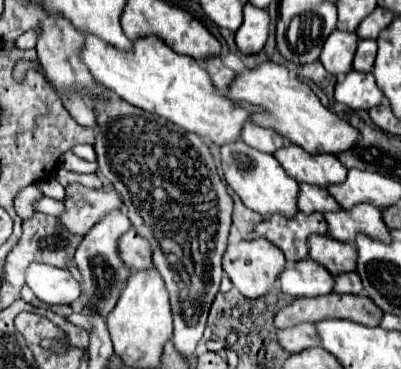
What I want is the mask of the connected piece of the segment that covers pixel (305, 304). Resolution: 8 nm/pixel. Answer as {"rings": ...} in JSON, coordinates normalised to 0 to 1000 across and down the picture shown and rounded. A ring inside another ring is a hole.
{"rings":[[[813,797],[788,808],[743,808],[698,840],[683,862],[688,889],[728,889],[753,873],[798,873],[823,862],[863,862],[908,883],[943,883],[953,840],[918,808],[888,797]]]}

